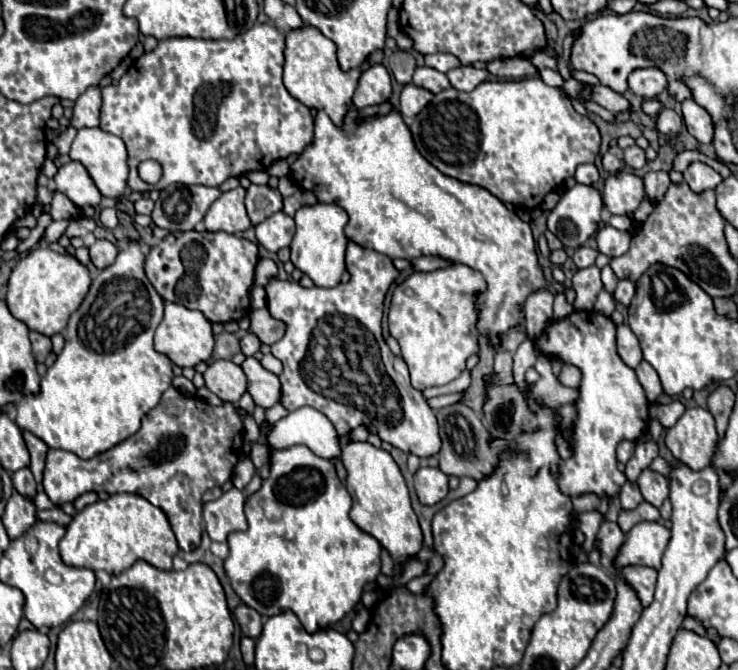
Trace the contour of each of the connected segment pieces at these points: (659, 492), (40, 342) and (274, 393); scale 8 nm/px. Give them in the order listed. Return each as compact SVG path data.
M644 469L640 473L638 487L642 491L644 501L648 501L654 507L660 507L664 503L664 499L668 499L668 493L670 493L668 481L660 473L656 473L652 469Z
M30 331L30 343L32 343L32 351L34 351L38 361L44 361L46 355L52 351L50 337L46 337L46 335L38 333L38 331Z
M246 357L246 361L242 363L242 369L248 377L248 393L252 395L258 407L270 409L276 403L280 403L282 387L280 387L280 379L274 373L266 371L254 357Z

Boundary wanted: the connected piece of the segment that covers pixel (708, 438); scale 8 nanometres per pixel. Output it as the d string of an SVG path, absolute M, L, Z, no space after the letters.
M700 407L688 409L678 423L666 431L664 443L674 459L692 471L710 467L718 451L718 435L712 413Z

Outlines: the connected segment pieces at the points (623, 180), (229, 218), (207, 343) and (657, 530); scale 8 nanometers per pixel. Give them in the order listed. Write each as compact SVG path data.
M620 171L604 181L602 201L612 215L628 215L636 211L642 199L644 199L644 185L640 183L640 177L632 173Z
M236 187L228 193L222 193L220 199L212 203L204 217L206 231L226 231L226 233L242 233L252 227L252 221L244 207L246 191Z
M164 301L164 319L156 329L154 335L154 349L162 355L166 355L174 365L178 367L196 367L198 363L206 363L212 357L214 351L214 335L210 321L204 319L200 311L192 311L186 307L180 307L176 303Z
M638 523L628 535L618 555L618 565L644 565L660 569L670 531L660 523Z

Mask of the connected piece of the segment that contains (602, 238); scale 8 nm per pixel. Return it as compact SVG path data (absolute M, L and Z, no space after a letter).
M602 225L596 233L596 241L598 241L598 251L612 257L620 257L628 251L630 247L630 239L632 235L628 231L618 231L612 225Z

